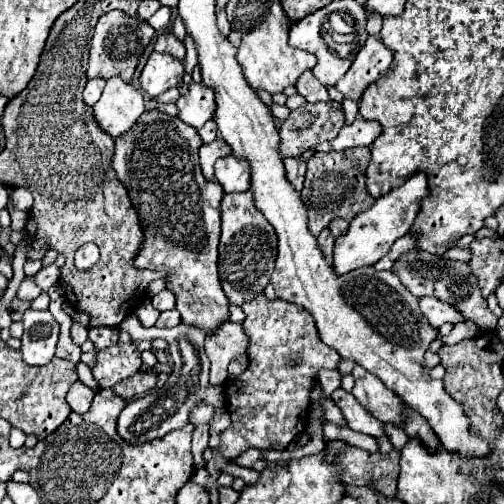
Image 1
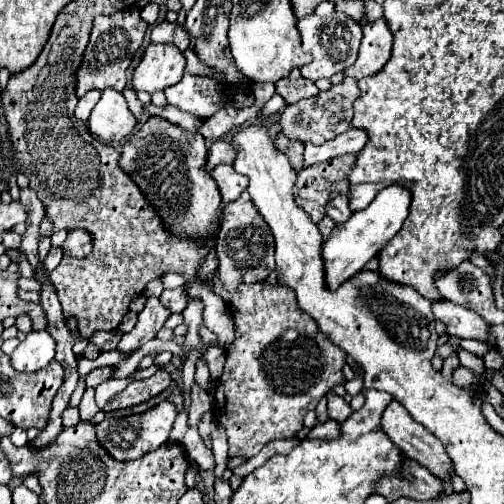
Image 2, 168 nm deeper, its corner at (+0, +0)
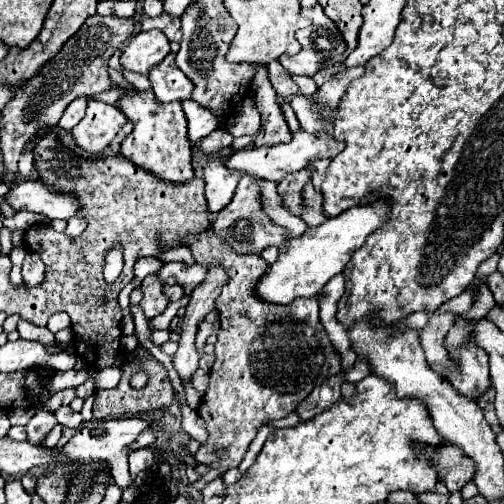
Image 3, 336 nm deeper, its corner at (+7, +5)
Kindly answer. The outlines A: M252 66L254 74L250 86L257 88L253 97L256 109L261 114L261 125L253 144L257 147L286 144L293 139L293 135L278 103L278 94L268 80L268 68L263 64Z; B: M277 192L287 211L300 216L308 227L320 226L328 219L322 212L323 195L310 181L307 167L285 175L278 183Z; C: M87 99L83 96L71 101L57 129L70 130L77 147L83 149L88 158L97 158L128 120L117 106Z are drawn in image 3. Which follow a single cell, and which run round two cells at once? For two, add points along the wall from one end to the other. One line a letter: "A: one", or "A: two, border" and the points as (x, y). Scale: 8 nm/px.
A: one
B: two, border (309, 180), (300, 192), (302, 197), (300, 215)
C: two, border (88, 101), (84, 115), (72, 130)

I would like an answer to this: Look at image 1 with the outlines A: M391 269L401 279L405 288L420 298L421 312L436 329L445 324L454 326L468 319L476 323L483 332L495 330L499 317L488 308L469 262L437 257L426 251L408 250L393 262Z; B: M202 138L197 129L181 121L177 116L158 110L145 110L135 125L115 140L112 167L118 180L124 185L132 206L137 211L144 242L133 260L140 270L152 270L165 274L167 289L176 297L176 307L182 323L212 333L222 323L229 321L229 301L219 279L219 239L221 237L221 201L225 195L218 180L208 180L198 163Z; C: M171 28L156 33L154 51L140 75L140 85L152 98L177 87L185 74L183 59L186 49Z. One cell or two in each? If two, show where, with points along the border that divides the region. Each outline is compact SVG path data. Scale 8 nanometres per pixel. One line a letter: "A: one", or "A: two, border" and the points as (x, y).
A: two, border (420, 298), (425, 295), (435, 296), (450, 304), (465, 318)
B: one
C: two, border (154, 50), (168, 52), (181, 60)

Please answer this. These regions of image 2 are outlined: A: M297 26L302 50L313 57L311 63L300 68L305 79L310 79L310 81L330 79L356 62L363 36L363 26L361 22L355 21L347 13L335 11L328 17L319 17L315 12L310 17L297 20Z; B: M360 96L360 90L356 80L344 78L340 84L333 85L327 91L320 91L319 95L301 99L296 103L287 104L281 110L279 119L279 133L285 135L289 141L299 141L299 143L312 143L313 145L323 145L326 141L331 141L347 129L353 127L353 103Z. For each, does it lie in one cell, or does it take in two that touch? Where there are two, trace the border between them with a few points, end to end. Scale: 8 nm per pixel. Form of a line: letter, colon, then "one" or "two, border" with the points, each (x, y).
A: one
B: one

